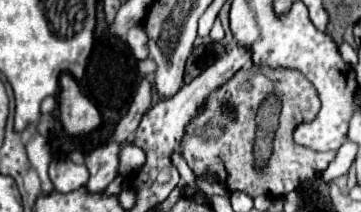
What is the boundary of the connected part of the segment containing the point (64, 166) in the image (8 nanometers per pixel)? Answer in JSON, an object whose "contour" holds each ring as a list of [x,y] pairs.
{"contour":[[[60,159],[50,163],[50,179],[60,193],[68,193],[88,183],[86,165],[74,165],[70,159]]]}

